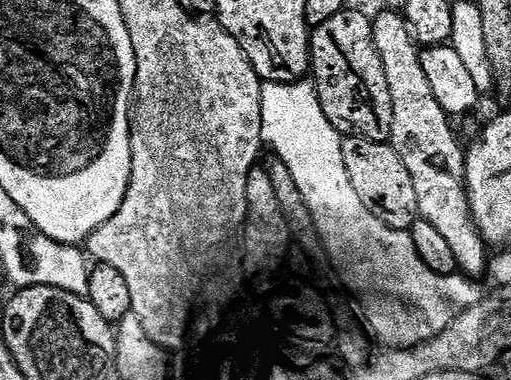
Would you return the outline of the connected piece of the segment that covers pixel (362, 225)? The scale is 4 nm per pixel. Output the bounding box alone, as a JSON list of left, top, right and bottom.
[260,79,480,351]

